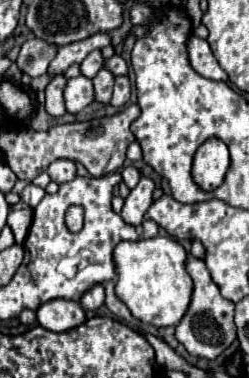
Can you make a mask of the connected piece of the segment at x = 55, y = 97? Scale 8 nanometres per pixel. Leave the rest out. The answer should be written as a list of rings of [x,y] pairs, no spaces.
[[[56,75],[56,79],[52,79],[46,87],[46,101],[44,101],[44,109],[48,115],[52,117],[62,117],[66,113],[64,107],[64,97],[62,97],[62,89],[64,89],[66,77],[64,75]]]

